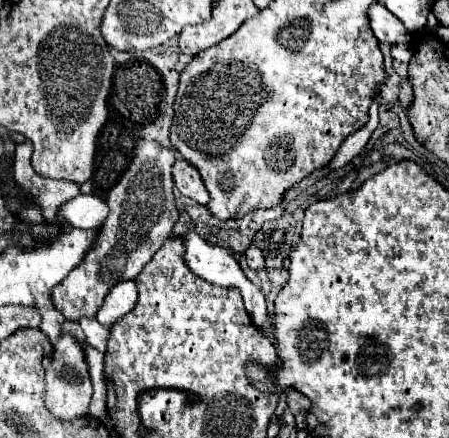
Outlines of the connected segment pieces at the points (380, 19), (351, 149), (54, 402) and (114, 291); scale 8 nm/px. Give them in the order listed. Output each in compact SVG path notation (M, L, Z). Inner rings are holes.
M380 3L370 5L368 17L370 17L370 29L378 41L390 45L410 41L410 31L406 31L402 21L398 21L384 5Z
M378 91L374 93L374 99L372 99L372 105L370 105L370 119L368 119L368 125L362 127L360 131L352 133L344 143L342 147L338 149L338 153L334 155L334 159L330 161L330 169L336 171L340 167L344 167L346 163L350 163L362 149L364 145L368 143L372 131L378 127Z
M62 333L54 343L54 353L50 365L46 367L44 379L46 379L46 407L54 417L64 421L74 421L88 413L88 405L92 399L92 381L84 349L72 333Z
M120 281L110 289L104 299L104 305L96 313L100 325L110 329L118 319L122 319L134 305L136 305L138 291L134 289L134 281Z

